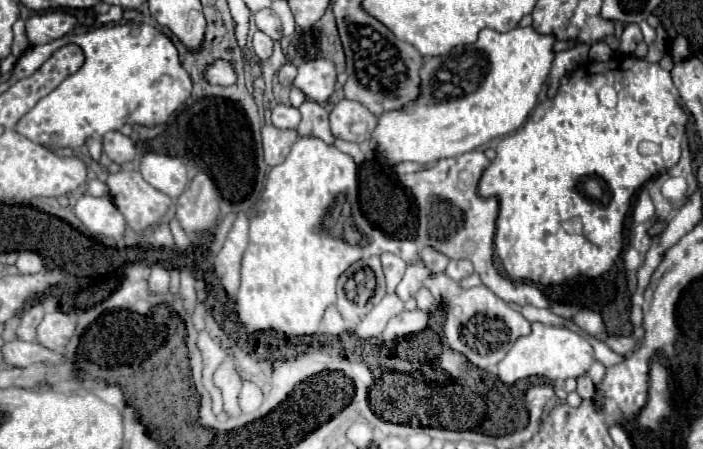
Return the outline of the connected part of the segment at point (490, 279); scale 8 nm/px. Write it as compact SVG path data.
M473 150L467 154L455 156L455 158L439 160L435 166L423 170L423 172L399 176L399 182L411 190L411 194L415 196L415 200L419 204L419 232L417 232L419 242L423 246L437 248L439 252L447 254L449 258L471 260L475 270L481 274L483 284L487 288L491 288L491 292L495 292L501 300L517 302L519 306L533 304L537 308L548 309L551 306L550 301L537 290L535 284L505 280L495 270L495 266L491 262L497 206L493 206L493 202L489 204L489 200L485 200L477 194L479 178L485 172L487 164L491 164L491 160L481 150Z

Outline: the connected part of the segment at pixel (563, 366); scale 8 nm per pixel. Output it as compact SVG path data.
M541 322L531 324L533 332L529 336L519 338L509 354L499 362L497 376L505 384L513 384L515 380L527 378L527 376L545 376L547 380L567 380L567 378L579 378L583 376L591 364L595 362L593 346L583 338L581 334L569 330L569 328L557 328L557 326L545 326Z

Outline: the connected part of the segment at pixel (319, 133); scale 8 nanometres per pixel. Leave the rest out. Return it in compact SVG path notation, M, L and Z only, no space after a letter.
M305 100L299 106L299 112L303 116L303 120L297 128L299 136L309 134L309 136L317 136L317 138L325 140L327 144L333 144L333 134L329 128L329 112L321 104L315 104L313 100Z

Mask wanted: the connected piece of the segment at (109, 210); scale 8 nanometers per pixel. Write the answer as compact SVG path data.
M81 194L75 204L75 216L89 228L93 236L119 240L125 230L125 220L109 196Z

